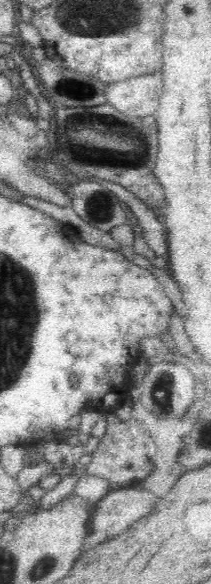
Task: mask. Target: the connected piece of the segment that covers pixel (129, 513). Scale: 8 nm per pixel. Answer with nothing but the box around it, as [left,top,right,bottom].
[89,483,158,538]

